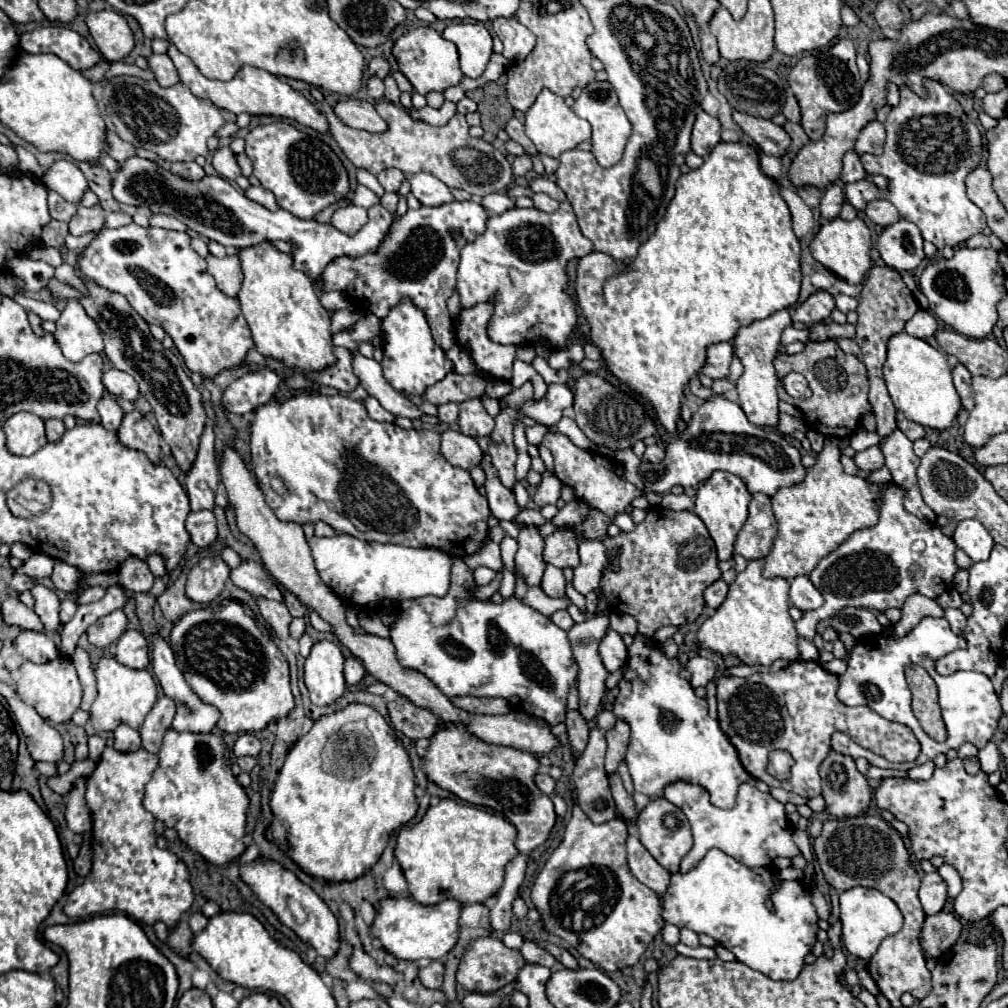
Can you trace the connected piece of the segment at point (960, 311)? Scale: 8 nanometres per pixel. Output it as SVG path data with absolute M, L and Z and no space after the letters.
M957 248L955 256L925 266L919 288L929 300L929 312L941 318L955 332L969 338L987 338L997 322L997 302L1007 296L1005 272L999 264L999 252L991 248Z

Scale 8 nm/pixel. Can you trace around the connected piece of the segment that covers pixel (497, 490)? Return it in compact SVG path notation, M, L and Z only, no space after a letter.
M485 454L481 468L487 474L487 500L489 500L489 510L491 516L495 516L497 520L513 520L519 514L519 508L515 504L515 494L509 492L499 480L497 480L497 472L493 472L493 464L489 460L489 454Z

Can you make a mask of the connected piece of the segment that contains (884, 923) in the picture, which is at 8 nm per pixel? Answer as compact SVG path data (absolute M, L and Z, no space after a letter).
M851 888L851 890L841 892L839 906L841 906L839 920L841 920L843 944L853 956L863 958L863 960L869 960L877 952L879 944L889 934L899 932L903 926L903 916L897 908L897 904L891 898L887 898L885 894L871 890L871 888Z

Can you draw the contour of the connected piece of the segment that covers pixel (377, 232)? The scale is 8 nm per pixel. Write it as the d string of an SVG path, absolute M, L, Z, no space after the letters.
M137 156L121 164L119 172L113 178L111 190L113 196L123 204L149 208L153 214L157 212L173 214L187 228L195 230L207 240L215 240L229 248L243 250L249 246L257 246L261 242L285 240L293 248L291 250L293 268L305 272L317 284L321 284L319 276L331 260L339 256L363 256L365 252L373 252L373 248L381 244L385 232L389 230L389 224L393 222L393 216L381 204L377 204L369 208L369 222L357 234L347 236L337 228L333 228L331 224L323 224L317 220L301 220L281 208L275 212L267 210L261 204L245 198L245 194L239 188L231 186L221 176L205 176L199 182L189 182L157 166L155 162Z

